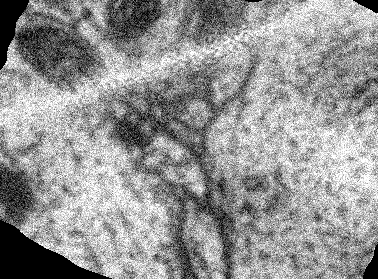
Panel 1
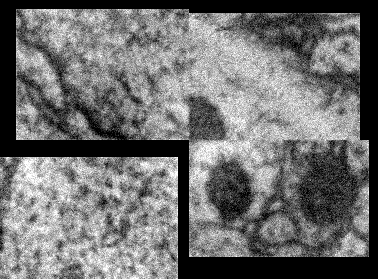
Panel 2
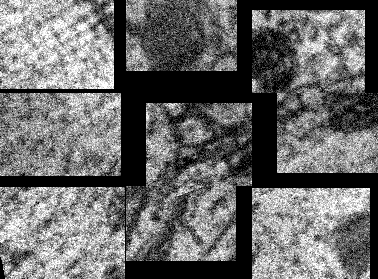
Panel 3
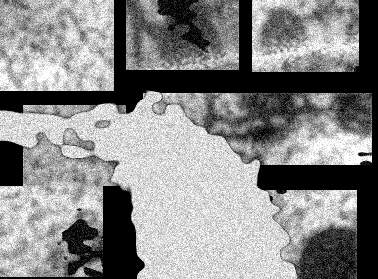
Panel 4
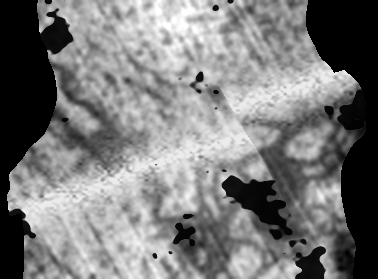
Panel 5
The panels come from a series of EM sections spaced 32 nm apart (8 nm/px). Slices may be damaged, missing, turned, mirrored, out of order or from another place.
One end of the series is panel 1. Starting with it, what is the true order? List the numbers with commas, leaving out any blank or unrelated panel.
1, 3, 5, 4, 2

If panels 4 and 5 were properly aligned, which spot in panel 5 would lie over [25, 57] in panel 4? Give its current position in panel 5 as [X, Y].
[256, 25]

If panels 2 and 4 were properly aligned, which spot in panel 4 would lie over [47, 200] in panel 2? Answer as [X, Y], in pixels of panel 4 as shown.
[89, 40]

